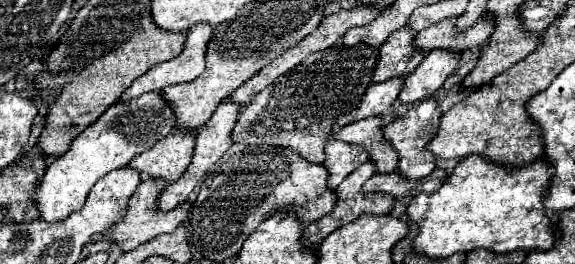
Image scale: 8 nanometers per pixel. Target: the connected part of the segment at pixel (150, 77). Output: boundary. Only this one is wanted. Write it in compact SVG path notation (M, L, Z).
M206 23L194 25L186 31L186 41L178 57L158 63L150 67L142 77L138 77L118 99L120 103L126 103L130 99L136 99L150 91L160 91L166 85L176 83L190 83L204 71L204 51L208 45L208 39L212 35L212 27Z

